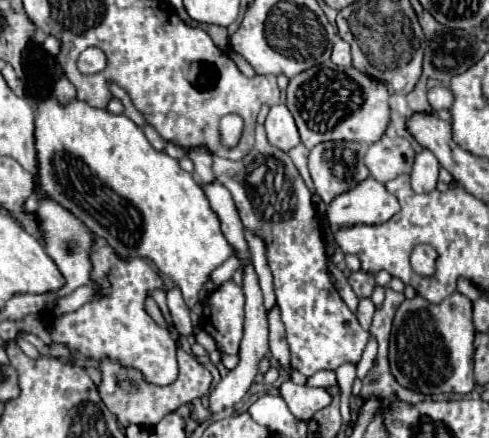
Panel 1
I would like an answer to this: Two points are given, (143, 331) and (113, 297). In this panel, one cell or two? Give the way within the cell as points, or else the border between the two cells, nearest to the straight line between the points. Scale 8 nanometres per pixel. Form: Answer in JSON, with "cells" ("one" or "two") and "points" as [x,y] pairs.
{"cells":"one","points":[[129,320]]}

